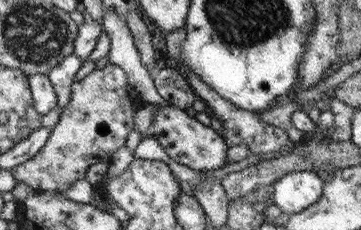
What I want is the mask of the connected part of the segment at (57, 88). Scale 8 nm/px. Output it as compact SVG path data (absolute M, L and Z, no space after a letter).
M69 54L46 74L54 95L56 95L56 105L60 108L64 108L68 99L70 99L70 85L73 83L74 76L81 64L82 60L80 58L76 58L74 54Z

